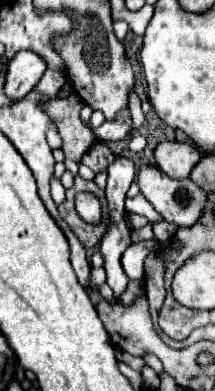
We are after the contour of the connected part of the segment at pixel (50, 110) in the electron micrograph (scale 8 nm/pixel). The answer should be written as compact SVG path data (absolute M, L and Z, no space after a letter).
M72 94L70 98L66 98L66 100L46 100L44 102L44 106L40 104L40 108L44 108L44 112L50 116L50 120L56 124L56 128L58 128L58 134L60 134L60 138L62 138L62 152L64 152L64 164L66 164L66 168L72 172L72 174L78 174L78 164L80 164L80 160L82 160L82 156L84 156L84 152L88 152L90 150L90 146L96 142L96 136L90 132L90 130L86 130L86 126L82 124L82 120L80 120L80 110L82 110L82 100L76 96L76 94Z

